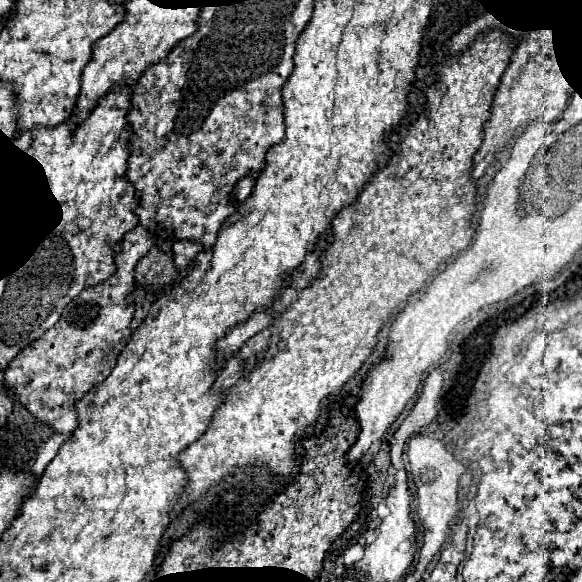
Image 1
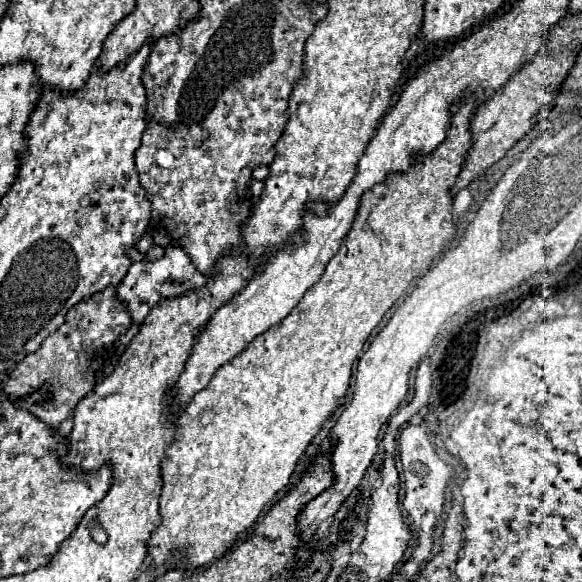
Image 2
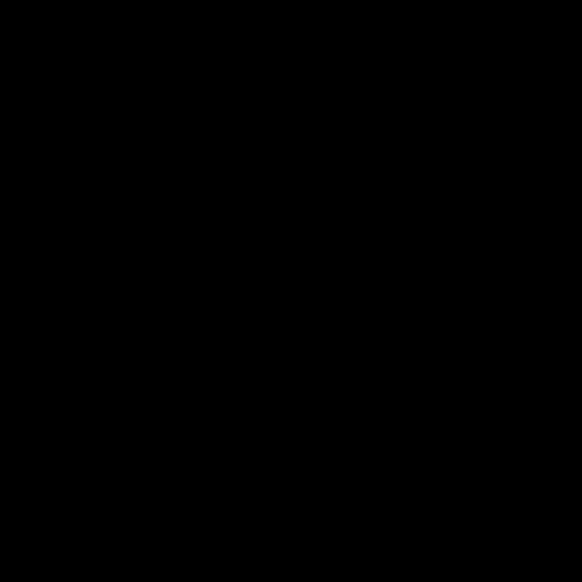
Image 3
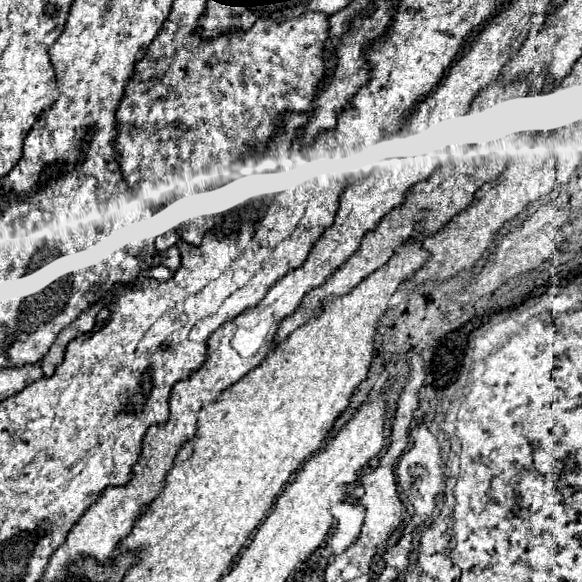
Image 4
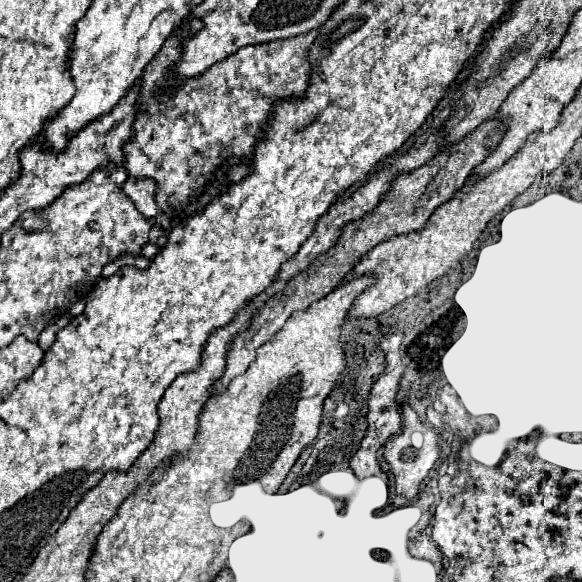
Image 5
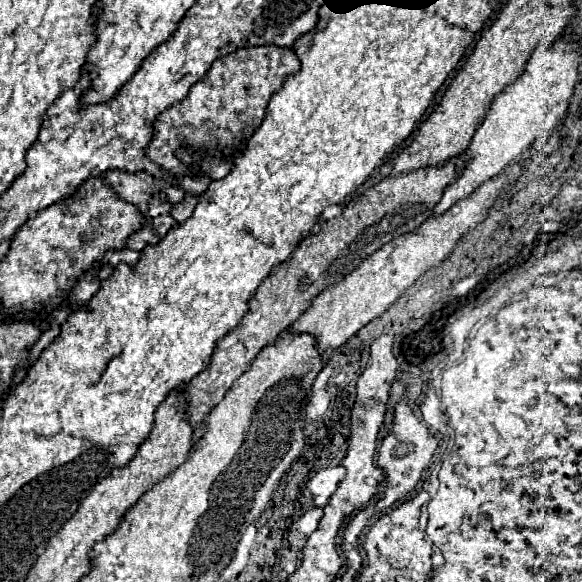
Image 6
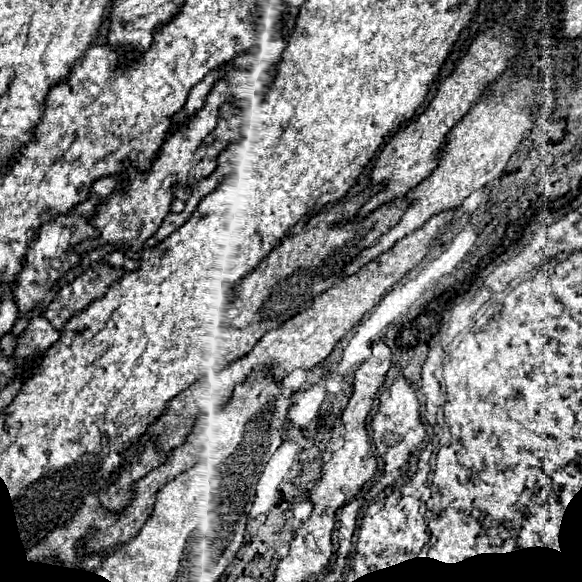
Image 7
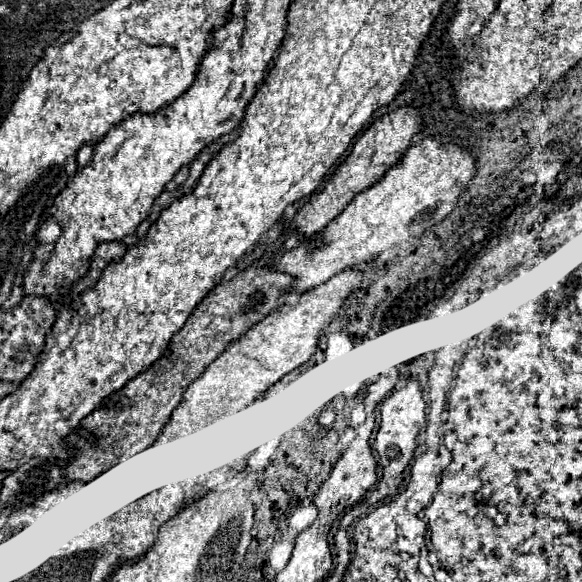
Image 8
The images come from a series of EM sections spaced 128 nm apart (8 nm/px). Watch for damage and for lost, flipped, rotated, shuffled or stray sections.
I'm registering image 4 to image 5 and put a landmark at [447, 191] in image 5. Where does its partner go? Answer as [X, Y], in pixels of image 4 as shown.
[456, 202]

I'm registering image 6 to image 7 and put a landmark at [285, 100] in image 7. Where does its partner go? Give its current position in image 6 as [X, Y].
[284, 108]

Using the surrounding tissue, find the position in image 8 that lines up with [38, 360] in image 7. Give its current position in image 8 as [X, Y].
[33, 343]

